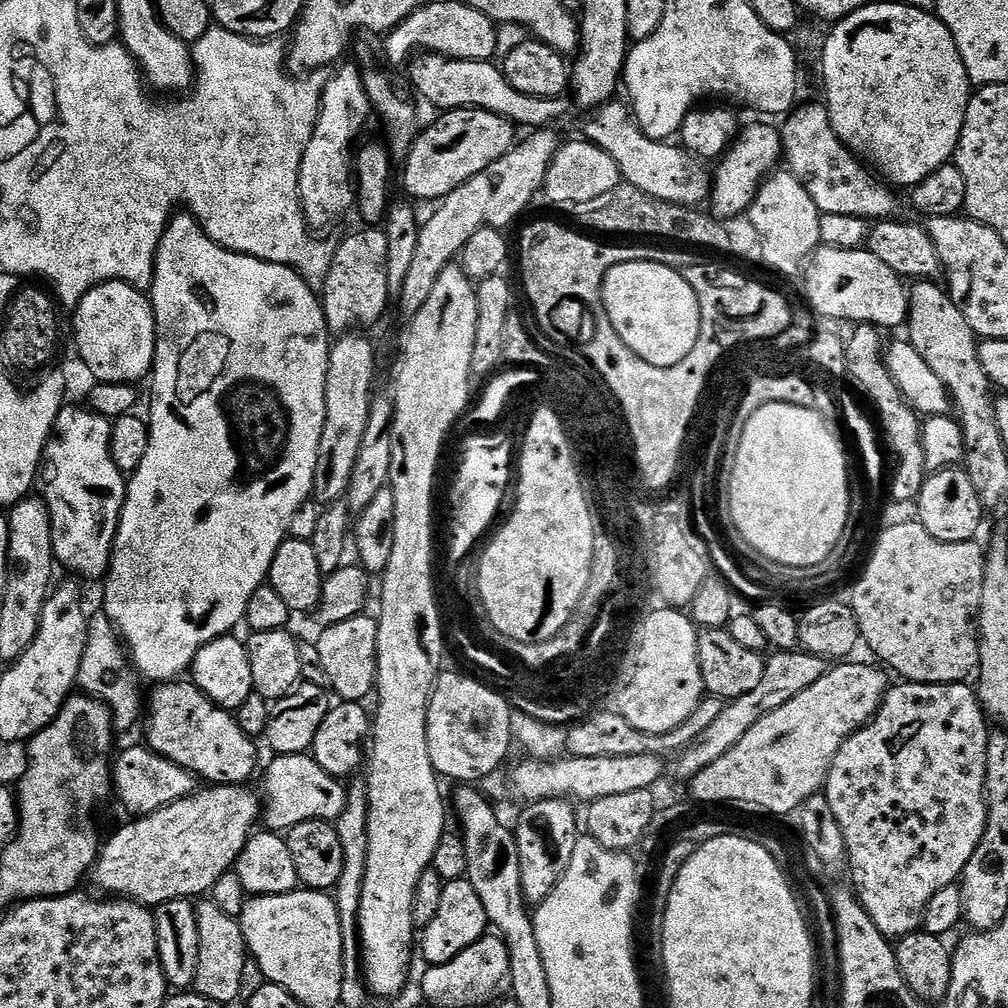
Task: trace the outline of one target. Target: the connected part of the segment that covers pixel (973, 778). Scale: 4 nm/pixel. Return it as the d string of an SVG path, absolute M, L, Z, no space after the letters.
M900 682L897 685L897 688L896 685L889 687L875 716L864 727L856 730L838 750L822 789L825 798L829 800L838 825L841 826L842 837L845 839L846 868L847 871L852 871L852 880L856 883L854 895L866 910L866 914L874 918L874 926L878 926L878 930L882 930L882 934L889 938L908 936L917 931L923 925L924 911L930 898L934 898L938 890L953 887L963 877L964 867L970 862L978 842L982 842L988 817L988 802L984 799L984 787L986 786L986 754L990 727L988 728L989 721L986 719L986 713L980 707L977 689L973 685L971 688L971 683L968 682L959 684Z

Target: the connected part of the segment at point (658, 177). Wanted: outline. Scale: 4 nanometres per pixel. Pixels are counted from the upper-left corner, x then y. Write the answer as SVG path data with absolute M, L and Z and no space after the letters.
M613 98L587 113L583 139L596 144L618 166L623 183L638 186L646 194L671 204L680 204L684 208L696 208L712 195L712 176L703 163L691 152L672 142L646 138L646 134L636 124L631 107L627 103Z

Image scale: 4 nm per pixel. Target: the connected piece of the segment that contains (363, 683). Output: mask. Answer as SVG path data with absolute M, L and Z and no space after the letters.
M361 614L346 618L334 626L323 629L314 640L327 687L337 692L344 702L364 702L376 687L376 655L378 654L378 626L375 615Z

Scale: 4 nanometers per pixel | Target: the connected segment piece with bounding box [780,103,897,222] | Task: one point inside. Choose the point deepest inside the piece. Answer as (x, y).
(838, 182)

